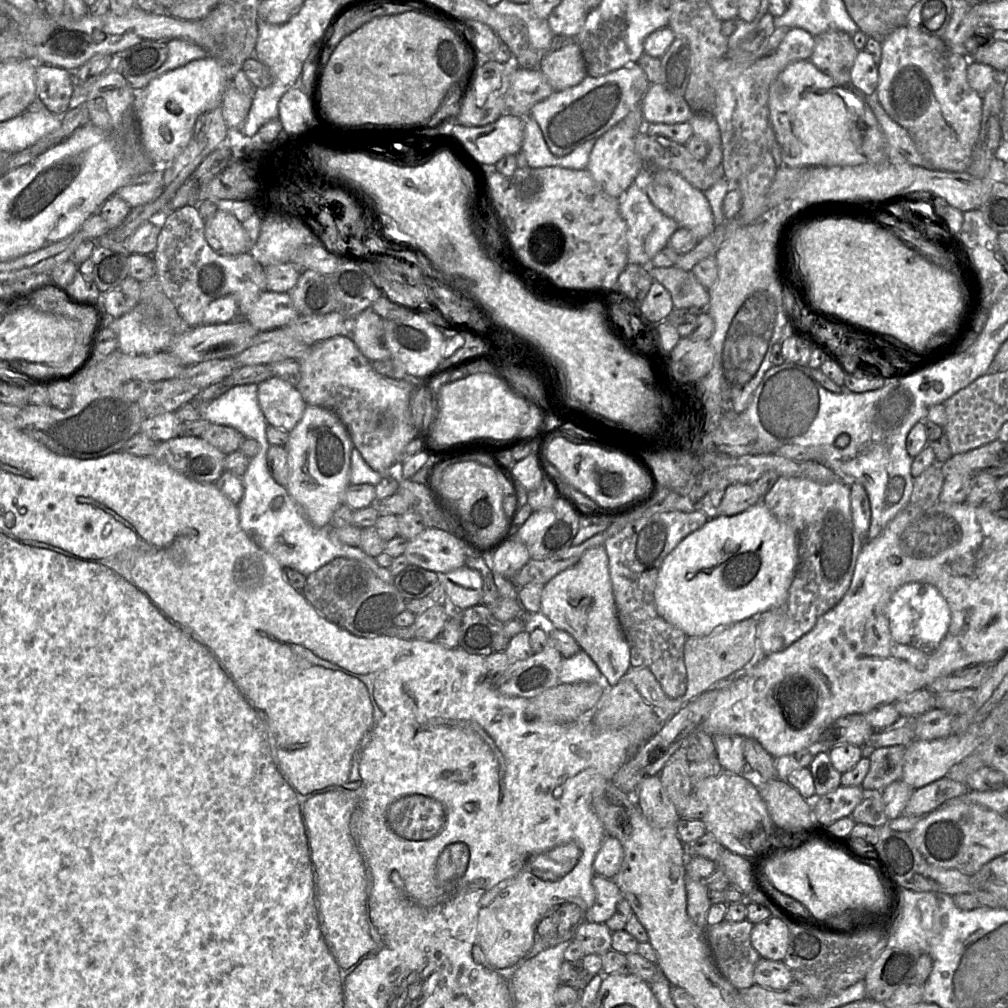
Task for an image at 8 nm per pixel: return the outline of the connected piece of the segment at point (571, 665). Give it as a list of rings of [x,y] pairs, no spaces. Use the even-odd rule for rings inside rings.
[[[583,650],[569,658],[563,658],[559,672],[559,683],[577,682],[604,682],[599,668]]]

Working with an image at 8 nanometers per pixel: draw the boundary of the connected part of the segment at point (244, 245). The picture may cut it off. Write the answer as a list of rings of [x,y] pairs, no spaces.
[[[217,211],[205,220],[204,236],[209,246],[221,256],[252,252],[252,242],[241,222],[232,214]]]

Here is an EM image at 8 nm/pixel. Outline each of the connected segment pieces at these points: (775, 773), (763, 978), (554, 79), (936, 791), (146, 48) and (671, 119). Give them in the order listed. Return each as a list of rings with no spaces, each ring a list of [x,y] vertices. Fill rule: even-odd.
[[[744,737],[744,757],[756,782],[773,778],[786,780],[790,773],[790,757],[775,759],[753,738]]]
[[[760,958],[754,968],[754,984],[773,991],[786,991],[793,982],[790,970],[783,961]]]
[[[576,41],[541,54],[541,68],[554,92],[578,85],[587,75],[582,50]]]
[[[943,777],[919,789],[911,794],[902,815],[903,816],[924,816],[950,799],[964,797],[971,789],[966,783],[954,781]]]
[[[146,40],[114,54],[115,68],[123,75],[142,75],[160,68],[168,57],[167,42]]]
[[[651,84],[641,103],[645,124],[689,122],[694,112],[683,97],[670,93],[661,84]]]

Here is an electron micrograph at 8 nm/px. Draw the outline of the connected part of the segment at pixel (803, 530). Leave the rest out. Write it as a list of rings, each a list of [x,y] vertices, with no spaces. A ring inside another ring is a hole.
[[[779,477],[762,501],[779,522],[785,523],[795,530],[798,542],[798,565],[786,603],[783,606],[764,611],[756,618],[756,648],[749,665],[757,663],[766,655],[789,647],[811,631],[817,620],[839,603],[850,587],[857,557],[864,544],[853,524],[850,486],[843,481],[825,484],[804,478]]]

